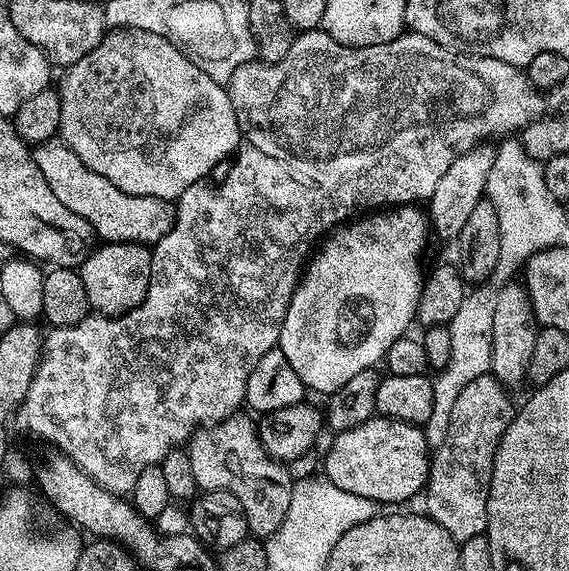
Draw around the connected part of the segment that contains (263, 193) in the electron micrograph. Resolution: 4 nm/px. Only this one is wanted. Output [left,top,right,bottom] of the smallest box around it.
[19,30,542,494]

